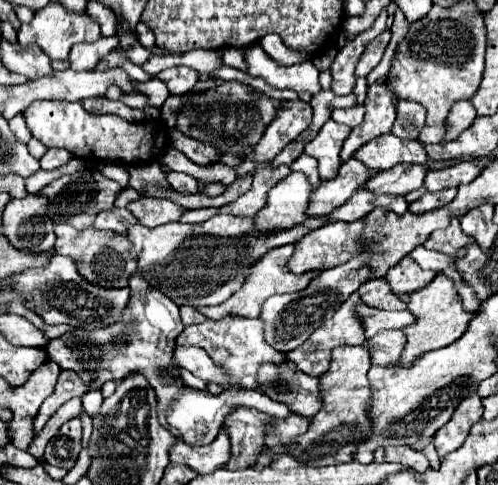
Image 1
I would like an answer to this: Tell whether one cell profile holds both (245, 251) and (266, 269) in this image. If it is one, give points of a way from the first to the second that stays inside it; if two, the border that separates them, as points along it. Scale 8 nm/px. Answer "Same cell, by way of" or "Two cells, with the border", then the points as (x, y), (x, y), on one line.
Two cells, with the border (199, 309), (226, 302), (243, 285), (243, 282), (247, 281), (252, 269), (269, 250), (286, 245), (295, 245)

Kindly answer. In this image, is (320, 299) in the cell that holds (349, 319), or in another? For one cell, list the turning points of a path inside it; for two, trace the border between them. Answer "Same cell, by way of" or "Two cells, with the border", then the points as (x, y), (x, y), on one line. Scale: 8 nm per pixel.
Two cells, with the border (308, 339), (315, 330), (318, 330), (323, 325), (324, 321), (332, 318), (335, 312), (339, 311), (339, 308), (349, 299), (353, 292), (358, 291)

